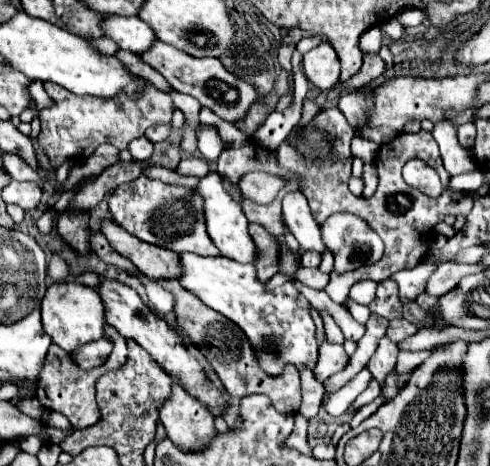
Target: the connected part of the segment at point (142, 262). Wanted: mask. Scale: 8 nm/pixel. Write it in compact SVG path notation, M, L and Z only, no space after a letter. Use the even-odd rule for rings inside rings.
M103 219L101 221L101 233L107 237L111 247L119 251L123 257L127 257L141 273L145 273L151 279L157 277L177 277L179 265L177 265L177 253L149 245L121 229L117 221L113 219Z

